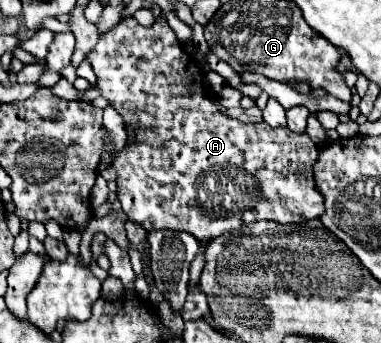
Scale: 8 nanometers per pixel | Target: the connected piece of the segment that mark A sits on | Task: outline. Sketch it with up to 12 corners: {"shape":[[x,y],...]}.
{"shape":[[163,17],[89,51],[125,215],[213,239],[323,215],[305,133],[203,97]]}

